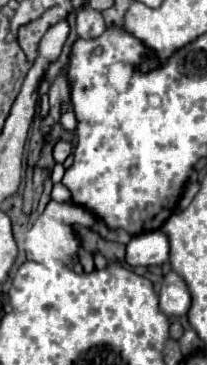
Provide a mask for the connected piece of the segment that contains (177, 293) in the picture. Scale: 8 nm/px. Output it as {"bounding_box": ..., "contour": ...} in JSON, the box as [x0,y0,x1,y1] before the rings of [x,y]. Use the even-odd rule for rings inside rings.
{"bounding_box":[160,271,190,317],"contour":[[[174,271],[164,275],[164,283],[162,283],[162,291],[160,291],[160,309],[168,317],[186,315],[190,309],[188,285]]]}

